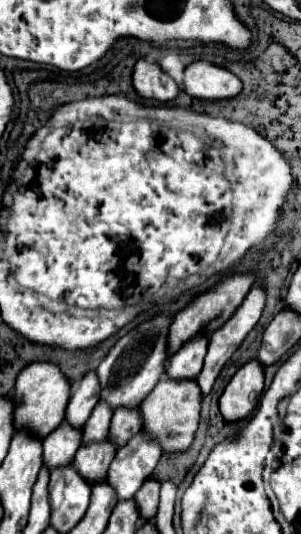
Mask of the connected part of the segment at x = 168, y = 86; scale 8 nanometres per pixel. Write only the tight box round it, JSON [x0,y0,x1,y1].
[133,59,179,101]

